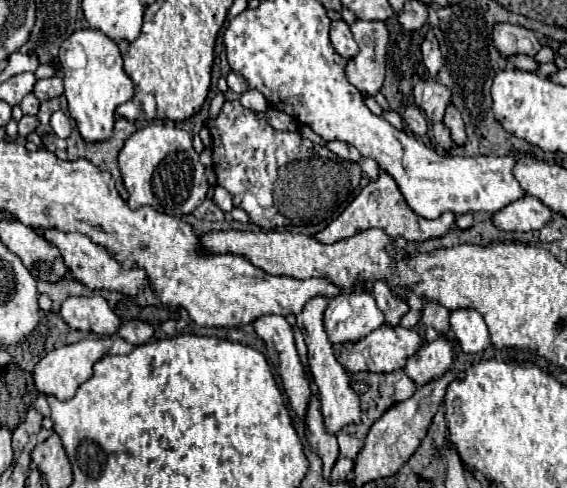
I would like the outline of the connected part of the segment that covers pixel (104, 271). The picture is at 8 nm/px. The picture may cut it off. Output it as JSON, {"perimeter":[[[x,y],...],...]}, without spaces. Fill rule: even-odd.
{"perimeter":[[[44,229],[42,235],[60,249],[60,253],[64,257],[64,263],[68,265],[72,277],[76,281],[84,283],[90,289],[118,291],[118,293],[136,297],[140,293],[140,287],[146,287],[148,285],[148,275],[146,275],[146,271],[142,267],[134,265],[132,269],[124,269],[120,265],[120,261],[116,261],[114,255],[106,247],[94,243],[90,237],[86,237],[82,233],[64,233],[64,231],[58,231],[58,229],[56,229],[56,233],[48,233],[48,229]]]}

